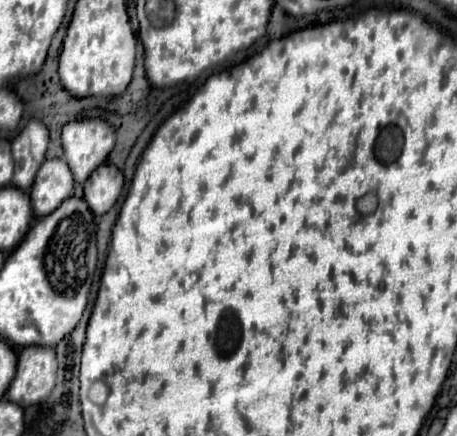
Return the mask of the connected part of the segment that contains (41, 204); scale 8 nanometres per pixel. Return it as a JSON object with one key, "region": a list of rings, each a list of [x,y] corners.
{"region":[[[53,158],[45,160],[35,176],[35,184],[29,192],[33,212],[35,216],[47,216],[51,214],[67,196],[73,196],[73,176],[65,160]]]}

